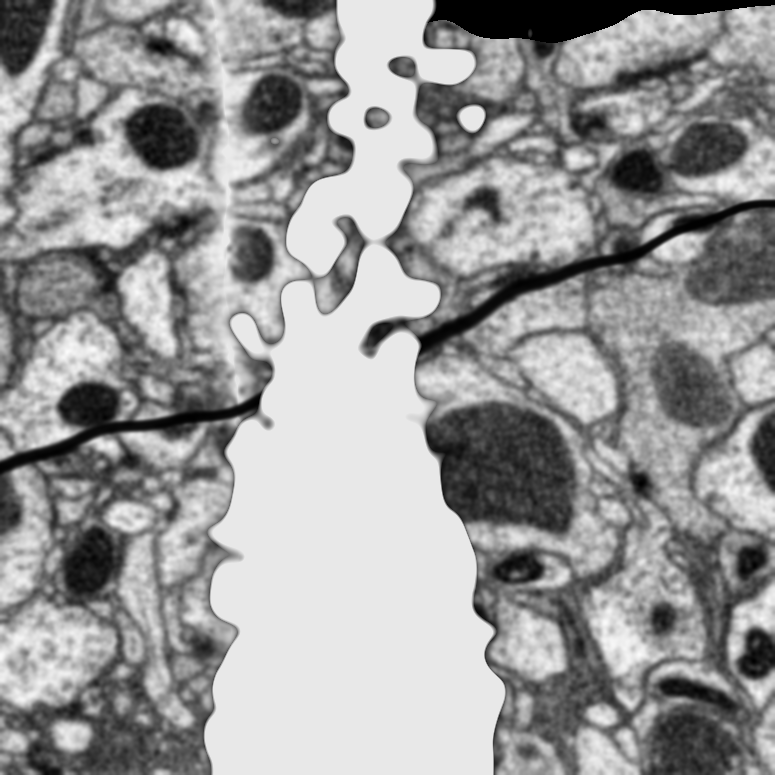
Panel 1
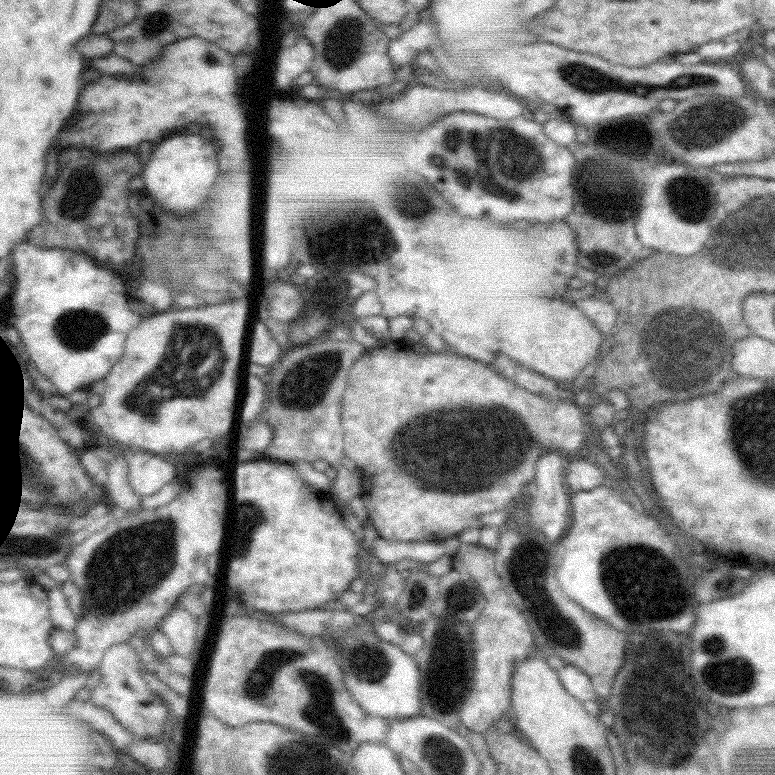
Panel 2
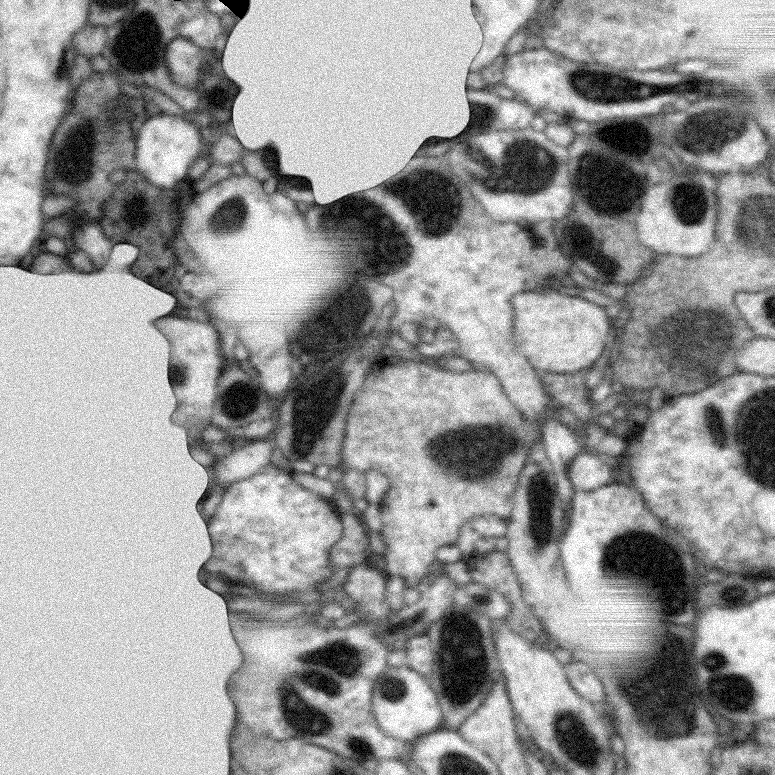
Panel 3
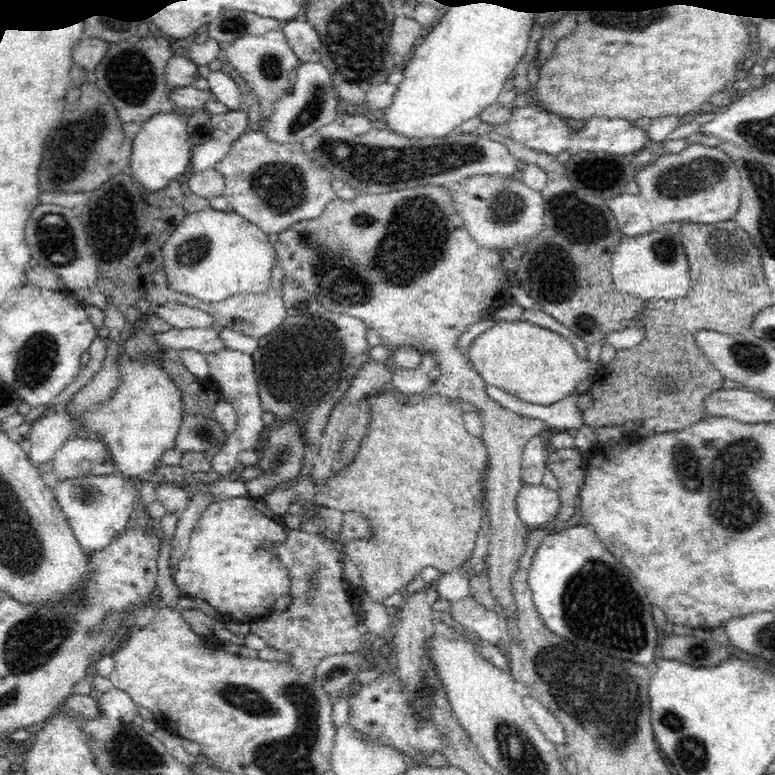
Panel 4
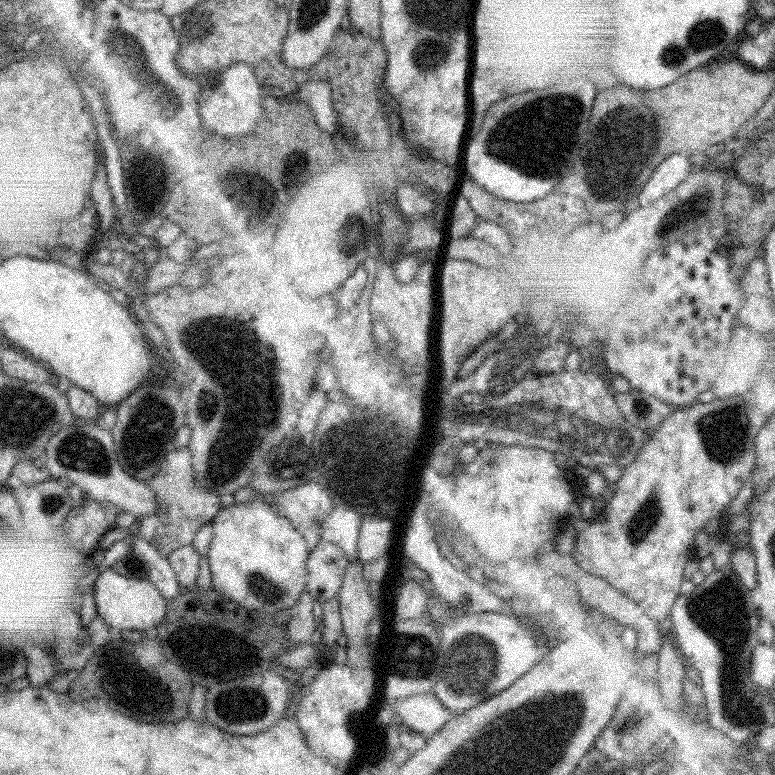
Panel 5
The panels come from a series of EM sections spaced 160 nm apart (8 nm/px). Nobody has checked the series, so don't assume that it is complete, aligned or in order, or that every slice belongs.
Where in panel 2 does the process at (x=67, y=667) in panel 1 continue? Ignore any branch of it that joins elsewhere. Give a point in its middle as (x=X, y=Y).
(x=7, y=624)

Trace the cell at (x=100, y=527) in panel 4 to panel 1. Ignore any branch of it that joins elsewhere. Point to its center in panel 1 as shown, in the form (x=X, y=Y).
(x=131, y=515)

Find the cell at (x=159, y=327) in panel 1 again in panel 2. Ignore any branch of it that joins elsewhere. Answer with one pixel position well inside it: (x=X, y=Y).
(x=183, y=168)

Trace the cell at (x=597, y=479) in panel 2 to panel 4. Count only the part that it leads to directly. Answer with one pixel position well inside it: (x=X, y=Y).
(x=537, y=505)

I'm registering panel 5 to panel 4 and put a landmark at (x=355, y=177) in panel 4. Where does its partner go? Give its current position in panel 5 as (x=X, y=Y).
(x=164, y=412)

